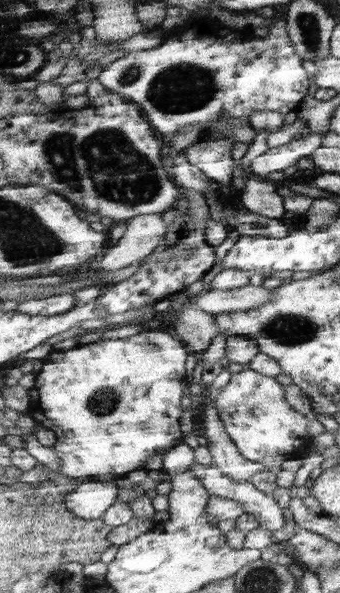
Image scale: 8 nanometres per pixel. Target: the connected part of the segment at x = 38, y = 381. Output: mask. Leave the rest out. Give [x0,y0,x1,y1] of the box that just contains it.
[28,328,190,498]

